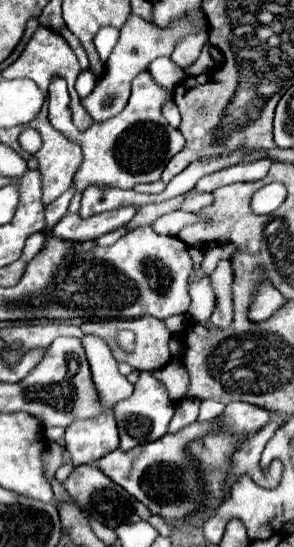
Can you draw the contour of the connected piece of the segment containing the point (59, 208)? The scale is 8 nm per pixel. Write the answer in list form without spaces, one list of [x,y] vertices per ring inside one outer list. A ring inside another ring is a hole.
[[[68,188],[68,190],[64,192],[64,196],[60,196],[58,200],[54,200],[52,204],[48,204],[48,206],[44,208],[48,232],[51,232],[52,226],[58,222],[58,218],[62,218],[64,212],[68,210],[68,204],[70,204],[70,198],[74,196],[74,192],[76,192],[74,188]]]

